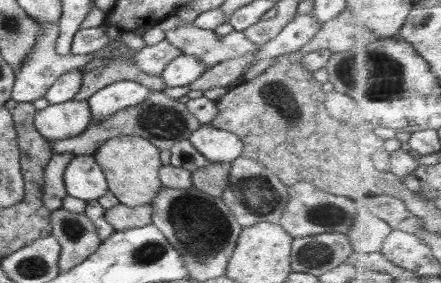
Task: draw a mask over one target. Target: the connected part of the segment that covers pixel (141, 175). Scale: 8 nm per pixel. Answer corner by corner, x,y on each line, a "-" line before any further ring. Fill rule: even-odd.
120,135
103,142
93,154
104,171
107,185
119,202
129,207
151,203
163,187
159,179
160,150
146,138

